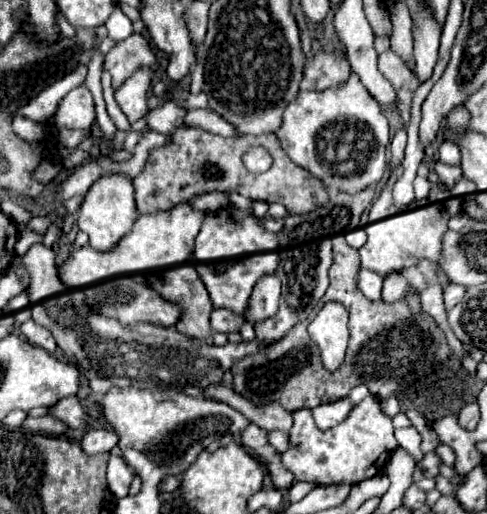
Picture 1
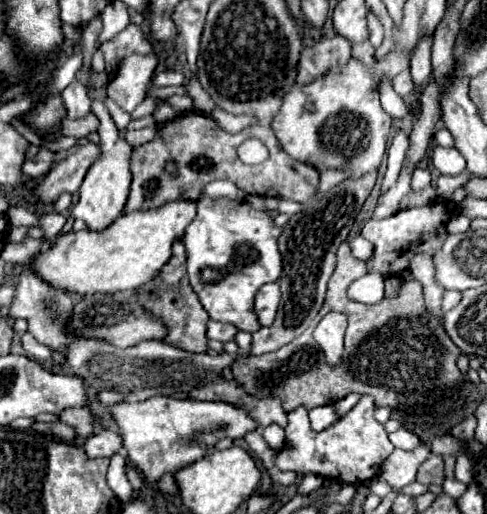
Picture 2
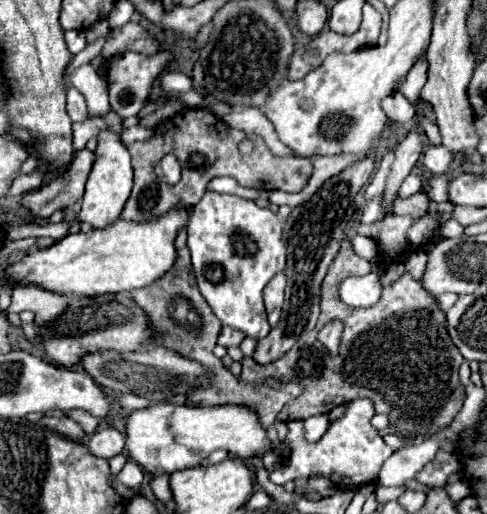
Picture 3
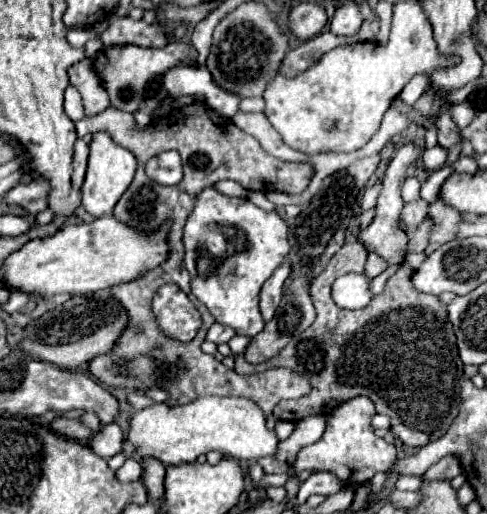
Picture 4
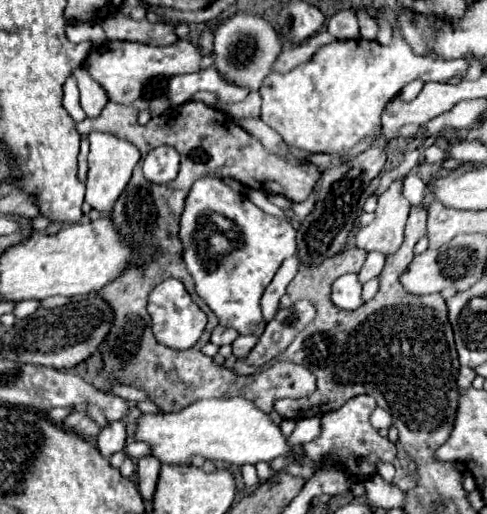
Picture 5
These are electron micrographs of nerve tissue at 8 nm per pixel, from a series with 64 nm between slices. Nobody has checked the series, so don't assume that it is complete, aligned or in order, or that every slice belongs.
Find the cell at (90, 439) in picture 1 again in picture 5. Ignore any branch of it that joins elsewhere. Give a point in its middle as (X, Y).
(113, 439)

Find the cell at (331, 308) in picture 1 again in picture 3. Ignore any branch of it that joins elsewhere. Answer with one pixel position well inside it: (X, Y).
(330, 335)

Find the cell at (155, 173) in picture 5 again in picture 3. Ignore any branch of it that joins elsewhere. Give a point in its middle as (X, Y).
(169, 170)

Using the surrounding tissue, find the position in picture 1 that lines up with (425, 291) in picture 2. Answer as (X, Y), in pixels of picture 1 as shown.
(424, 287)

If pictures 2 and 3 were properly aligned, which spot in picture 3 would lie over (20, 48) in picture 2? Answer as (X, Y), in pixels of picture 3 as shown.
(21, 53)

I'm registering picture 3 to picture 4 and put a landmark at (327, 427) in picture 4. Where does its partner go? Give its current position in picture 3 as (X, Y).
(326, 428)

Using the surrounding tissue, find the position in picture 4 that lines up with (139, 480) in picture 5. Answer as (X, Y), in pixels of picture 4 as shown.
(142, 477)

